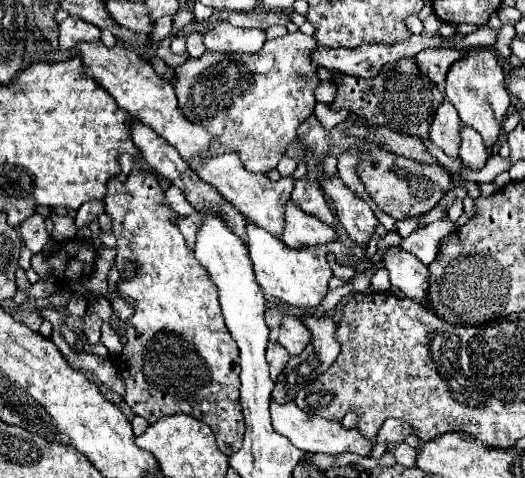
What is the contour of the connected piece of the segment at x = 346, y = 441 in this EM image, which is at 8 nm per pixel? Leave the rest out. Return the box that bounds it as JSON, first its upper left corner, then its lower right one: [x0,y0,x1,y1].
[270,401,372,457]

